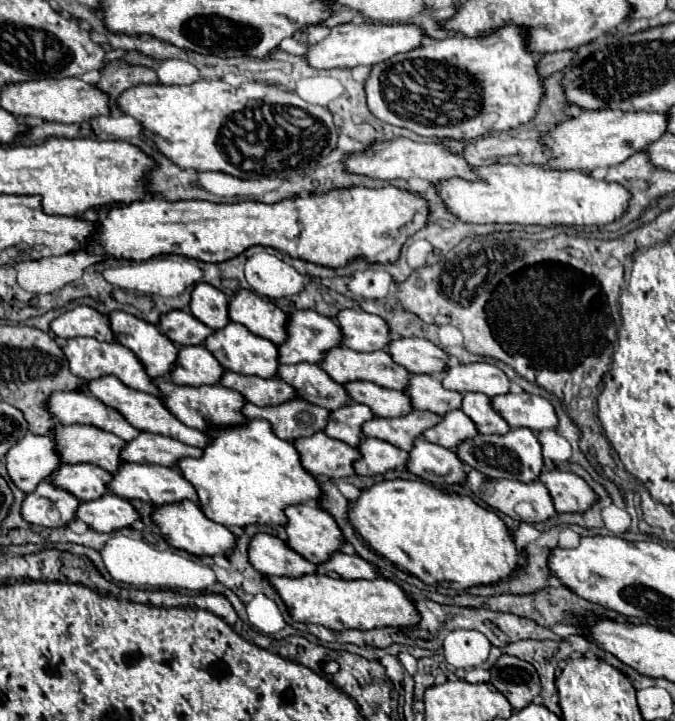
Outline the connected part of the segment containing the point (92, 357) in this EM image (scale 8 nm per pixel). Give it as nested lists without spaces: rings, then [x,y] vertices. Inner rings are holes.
[[[74,338],[74,340],[68,340],[62,346],[62,350],[64,350],[64,354],[70,362],[70,370],[84,380],[96,380],[96,378],[112,374],[134,390],[142,390],[142,392],[148,392],[148,394],[154,394],[154,396],[162,396],[160,388],[152,382],[144,364],[138,360],[138,356],[122,344],[106,344],[106,342],[100,342],[100,340],[94,340],[94,338]]]

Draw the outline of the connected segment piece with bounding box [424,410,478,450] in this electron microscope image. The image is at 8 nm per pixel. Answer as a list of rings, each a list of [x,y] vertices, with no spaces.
[[[448,412],[444,416],[444,420],[434,426],[434,428],[428,428],[424,432],[424,438],[428,442],[434,442],[434,444],[440,444],[444,448],[450,448],[450,450],[456,450],[456,446],[462,442],[462,440],[470,440],[478,434],[478,428],[476,424],[462,412]]]

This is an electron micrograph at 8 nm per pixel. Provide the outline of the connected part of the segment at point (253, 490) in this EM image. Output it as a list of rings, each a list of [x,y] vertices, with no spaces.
[[[248,420],[242,426],[210,430],[212,442],[204,448],[202,458],[184,458],[178,462],[182,476],[194,484],[200,508],[214,522],[232,526],[282,526],[286,524],[284,508],[290,504],[318,502],[324,492],[300,460],[294,442],[274,434],[268,420]]]

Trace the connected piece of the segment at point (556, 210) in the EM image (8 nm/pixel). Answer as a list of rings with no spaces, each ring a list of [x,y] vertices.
[[[494,164],[488,168],[474,168],[474,172],[480,176],[476,182],[468,182],[462,178],[444,180],[438,182],[438,192],[442,200],[446,202],[448,210],[458,216],[464,222],[472,224],[540,224],[540,226],[606,226],[610,222],[616,222],[622,218],[628,210],[628,202],[632,200],[632,194],[618,182],[608,180],[596,180],[588,172],[582,170],[554,170],[544,166],[514,166],[514,164]]]

